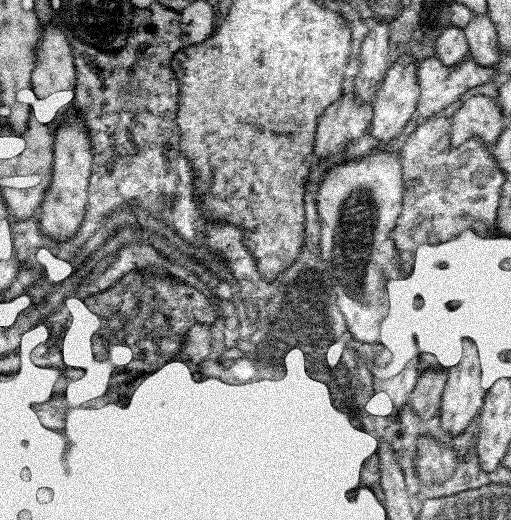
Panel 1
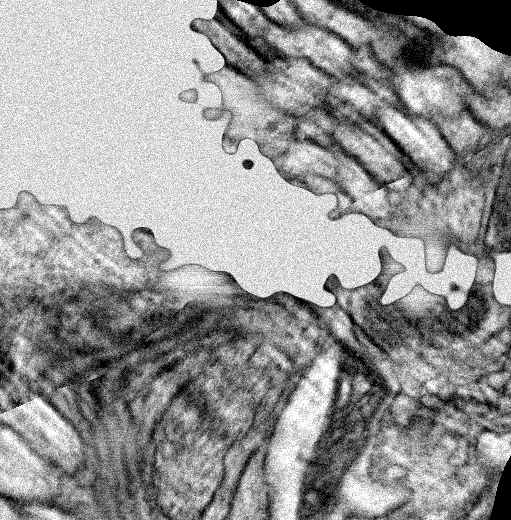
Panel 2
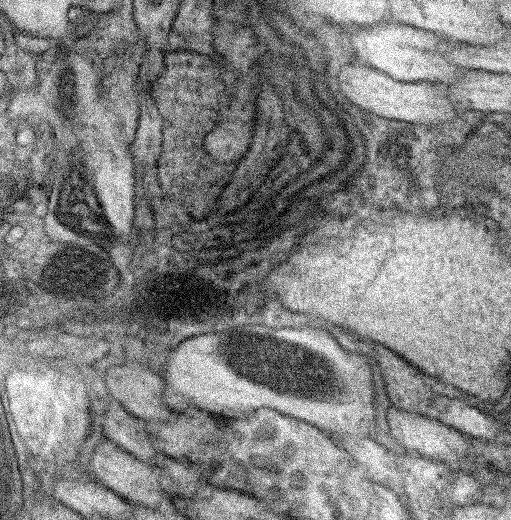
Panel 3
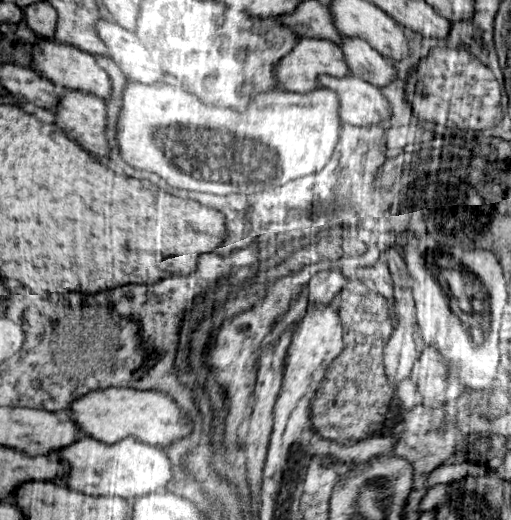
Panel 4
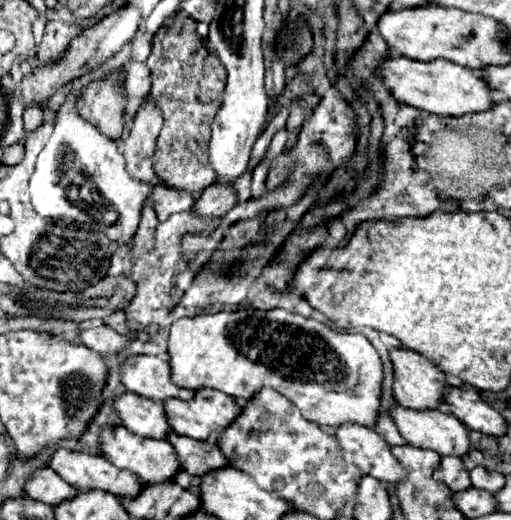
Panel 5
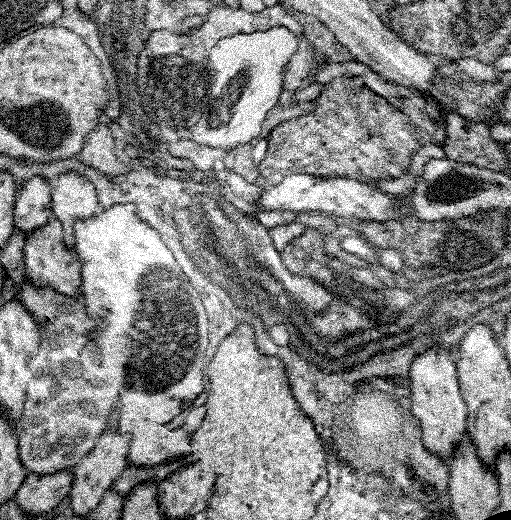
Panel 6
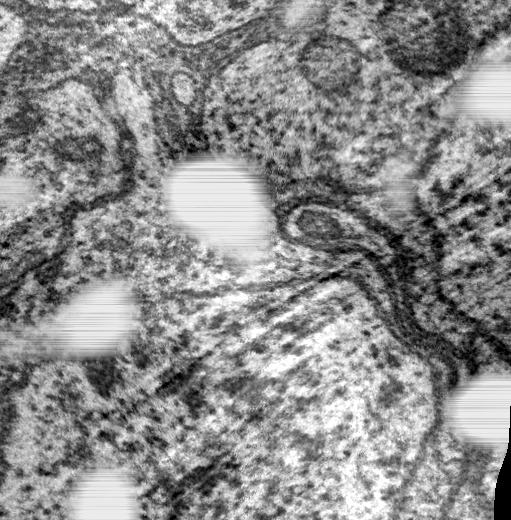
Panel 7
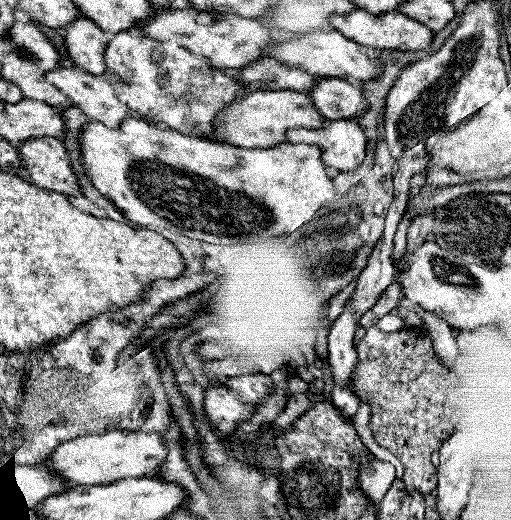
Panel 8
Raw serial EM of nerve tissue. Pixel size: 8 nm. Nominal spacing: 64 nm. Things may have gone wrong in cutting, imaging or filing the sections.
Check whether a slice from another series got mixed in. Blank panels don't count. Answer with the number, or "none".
7

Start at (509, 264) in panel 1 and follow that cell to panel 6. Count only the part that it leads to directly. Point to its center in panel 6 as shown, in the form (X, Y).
(12, 334)

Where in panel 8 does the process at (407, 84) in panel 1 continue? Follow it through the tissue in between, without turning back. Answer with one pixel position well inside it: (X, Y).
(25, 121)

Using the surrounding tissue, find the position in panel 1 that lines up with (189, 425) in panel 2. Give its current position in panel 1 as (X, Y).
(140, 309)

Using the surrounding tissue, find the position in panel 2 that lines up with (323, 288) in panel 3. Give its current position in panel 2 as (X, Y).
(117, 244)

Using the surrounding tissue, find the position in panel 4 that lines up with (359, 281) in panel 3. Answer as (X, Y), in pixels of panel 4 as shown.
(144, 233)

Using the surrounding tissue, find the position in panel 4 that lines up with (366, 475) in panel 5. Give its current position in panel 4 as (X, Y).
(122, 22)

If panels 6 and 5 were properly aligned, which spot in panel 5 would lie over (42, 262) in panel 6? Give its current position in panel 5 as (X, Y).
(216, 428)

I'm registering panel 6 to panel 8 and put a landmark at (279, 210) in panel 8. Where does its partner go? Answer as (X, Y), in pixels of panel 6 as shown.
(146, 269)

